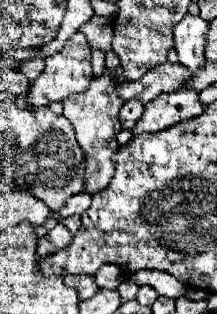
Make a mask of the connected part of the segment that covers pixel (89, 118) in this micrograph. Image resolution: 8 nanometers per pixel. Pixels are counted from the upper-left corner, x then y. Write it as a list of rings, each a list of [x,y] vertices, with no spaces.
[[[103,73],[101,77],[93,77],[87,91],[75,93],[67,101],[63,101],[63,107],[65,107],[63,115],[71,121],[71,125],[75,129],[77,143],[79,143],[83,155],[85,155],[85,185],[83,185],[83,191],[89,193],[89,195],[103,191],[113,177],[111,153],[115,151],[115,147],[119,147],[119,143],[115,139],[117,133],[121,131],[121,123],[117,119],[117,113],[123,107],[123,101],[115,95],[113,83],[115,83],[115,77],[111,73]]]

